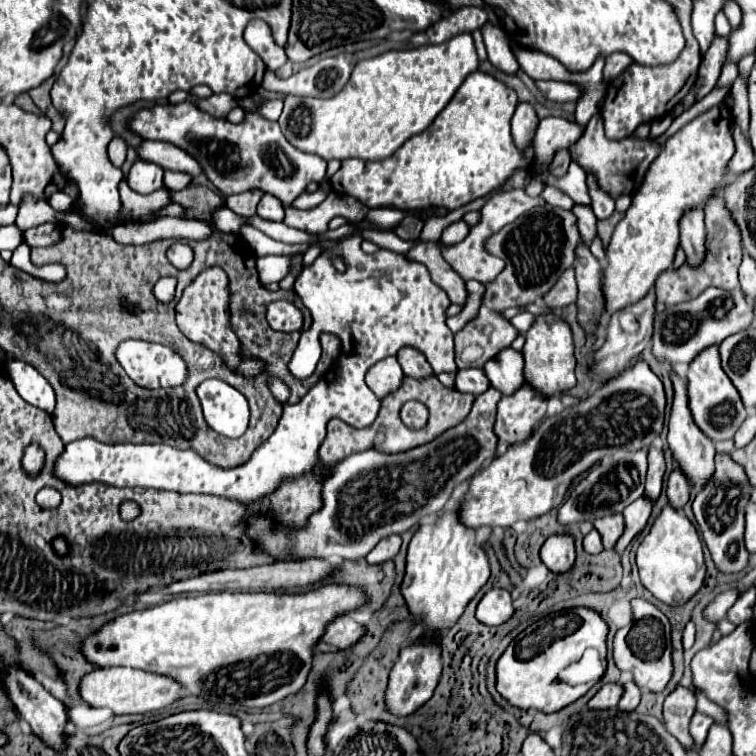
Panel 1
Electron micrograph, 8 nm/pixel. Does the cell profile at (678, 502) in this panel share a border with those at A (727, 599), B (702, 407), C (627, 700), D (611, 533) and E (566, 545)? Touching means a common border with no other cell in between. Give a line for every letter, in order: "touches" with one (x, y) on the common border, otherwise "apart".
A: apart
B: apart
C: apart
D: apart
E: apart

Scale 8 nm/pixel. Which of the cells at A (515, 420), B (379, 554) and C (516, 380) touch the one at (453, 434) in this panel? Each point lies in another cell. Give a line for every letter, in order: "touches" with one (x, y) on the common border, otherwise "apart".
A: touches (495, 421)
B: touches (379, 541)
C: touches (497, 390)

